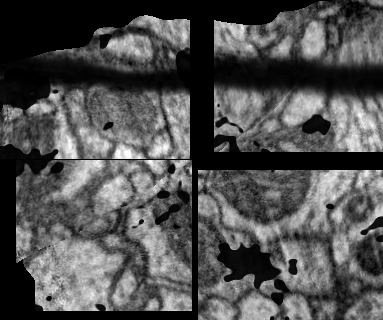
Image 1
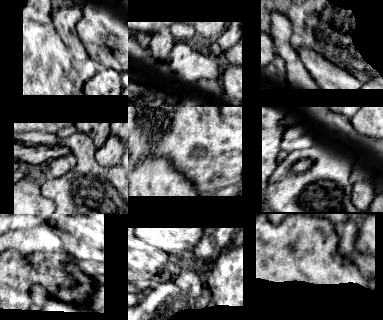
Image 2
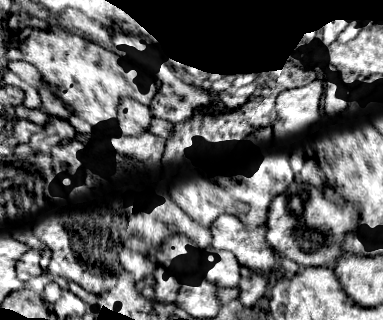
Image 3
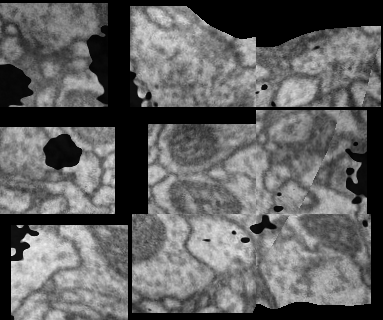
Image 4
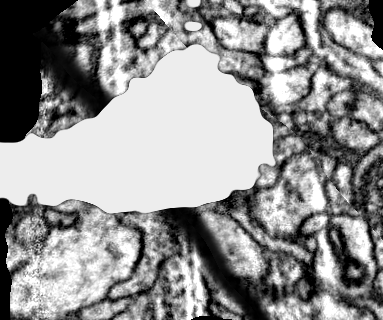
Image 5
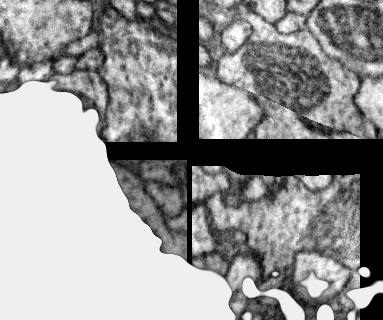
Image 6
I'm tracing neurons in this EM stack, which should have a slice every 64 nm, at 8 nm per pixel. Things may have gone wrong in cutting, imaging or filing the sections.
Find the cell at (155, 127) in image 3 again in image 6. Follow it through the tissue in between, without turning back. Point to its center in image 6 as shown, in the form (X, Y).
(92, 60)

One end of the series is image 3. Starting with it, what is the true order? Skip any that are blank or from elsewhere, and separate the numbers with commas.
3, 1, 6, 4, 2, 5

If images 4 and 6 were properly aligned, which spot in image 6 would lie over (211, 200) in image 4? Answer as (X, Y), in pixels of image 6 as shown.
(363, 29)

